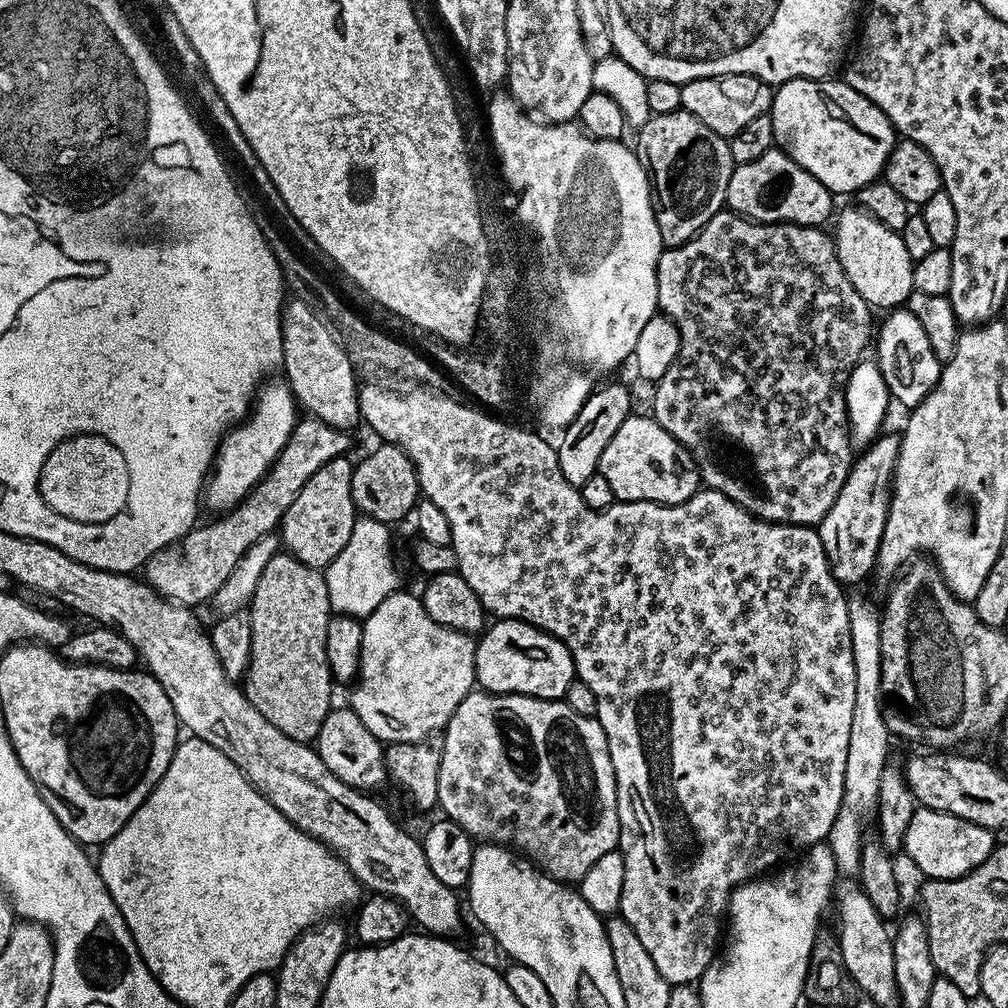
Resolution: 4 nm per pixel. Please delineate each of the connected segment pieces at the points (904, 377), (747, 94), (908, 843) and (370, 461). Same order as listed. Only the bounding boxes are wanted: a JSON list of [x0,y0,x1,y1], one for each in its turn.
[[874,306,942,410],[680,76,773,138],[902,807,998,880],[352,443,421,526]]

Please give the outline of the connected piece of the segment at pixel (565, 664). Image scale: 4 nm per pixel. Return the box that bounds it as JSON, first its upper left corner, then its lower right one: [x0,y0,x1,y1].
[476,619,576,700]

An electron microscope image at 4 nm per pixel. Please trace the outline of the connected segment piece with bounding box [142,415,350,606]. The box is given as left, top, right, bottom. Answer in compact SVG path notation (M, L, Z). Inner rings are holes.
M313 416L297 419L282 454L273 462L272 469L254 485L248 497L227 514L216 518L213 524L201 523L176 543L155 552L143 565L143 579L158 595L173 604L207 605L218 586L234 574L238 558L242 558L258 538L279 529L286 510L290 510L290 502L298 498L298 490L302 490L302 486L306 486L306 482L310 482L326 462L349 451L348 436L345 429L330 426Z

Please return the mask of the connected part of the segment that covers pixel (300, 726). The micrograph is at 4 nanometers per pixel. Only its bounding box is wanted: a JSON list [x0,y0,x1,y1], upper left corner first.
[242,550,334,744]

